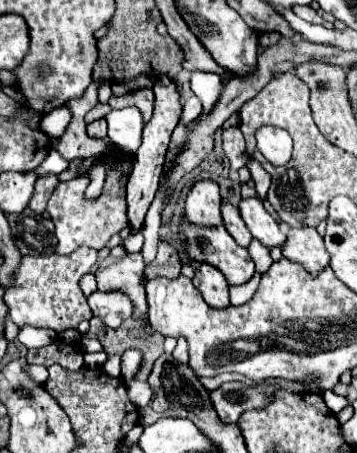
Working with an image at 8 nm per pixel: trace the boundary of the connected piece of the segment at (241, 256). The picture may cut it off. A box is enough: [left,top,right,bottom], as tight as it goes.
[181,222,255,286]

